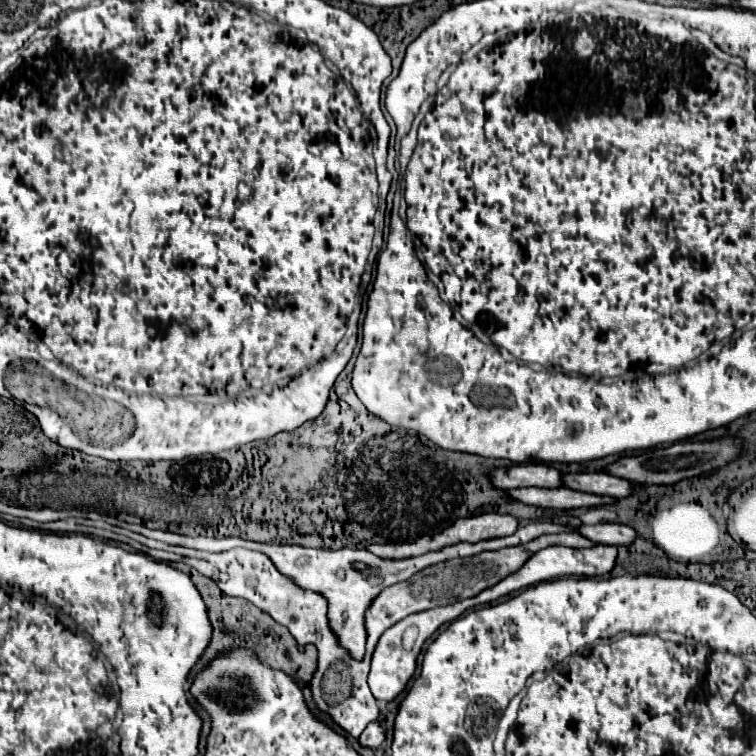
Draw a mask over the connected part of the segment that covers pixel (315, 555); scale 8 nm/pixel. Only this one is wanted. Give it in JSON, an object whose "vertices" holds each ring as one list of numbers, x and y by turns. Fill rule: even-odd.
{"vertices":[[528,523,524,527,520,527,514,535,510,537,500,537,500,539,488,539,488,541,480,541,480,543,456,543,450,547,444,547,440,551,432,551,426,555,418,555,418,557,408,557,408,559,380,559,372,553,368,553,366,549,338,549,338,551,330,551,330,549,306,549,300,545,270,545,270,543,254,543,254,541,246,541,246,539,238,539,238,537,226,537,226,539,214,539,214,537,188,537,188,543,180,543,180,535,170,533,170,531,154,531,154,529,146,529,140,525,132,527,134,531,158,539,166,545,182,545,182,547,192,547,192,549,200,549,200,551,210,551,210,553,220,553,220,551,228,551,232,547,246,547,246,549,254,549,260,551,264,555,270,557,270,561,276,565,276,569,292,579,294,585,302,587,302,589,310,589,320,593,322,597,326,597,328,601,328,623,330,623,330,631,336,635,338,645,342,649,346,649,346,653,360,661,364,657,364,643,366,643,366,631,364,631,364,617,362,613,366,611,366,605,370,605,370,597,374,597,374,593,380,593,386,585,392,585,394,581,404,581,408,577,412,577,414,573,418,573,418,569,424,569,428,565,436,565,454,557,468,557,468,555,476,555,482,551,494,551,494,549,502,549,502,547,514,547,514,545,522,545,526,541,532,541,534,537,540,537,542,533,562,533,562,531,576,531,564,525,556,525,556,523],[354,563,366,563,370,565,368,571,358,571,354,569]]}

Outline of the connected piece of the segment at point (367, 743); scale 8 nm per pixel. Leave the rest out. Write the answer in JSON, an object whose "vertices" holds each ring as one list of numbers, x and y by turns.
{"vertices":[[380,721,370,723,370,725,362,731,362,735,358,737,358,741,360,741,362,747,378,749,378,747,382,745,382,741,384,741,384,727,382,727,382,723,380,723]]}

